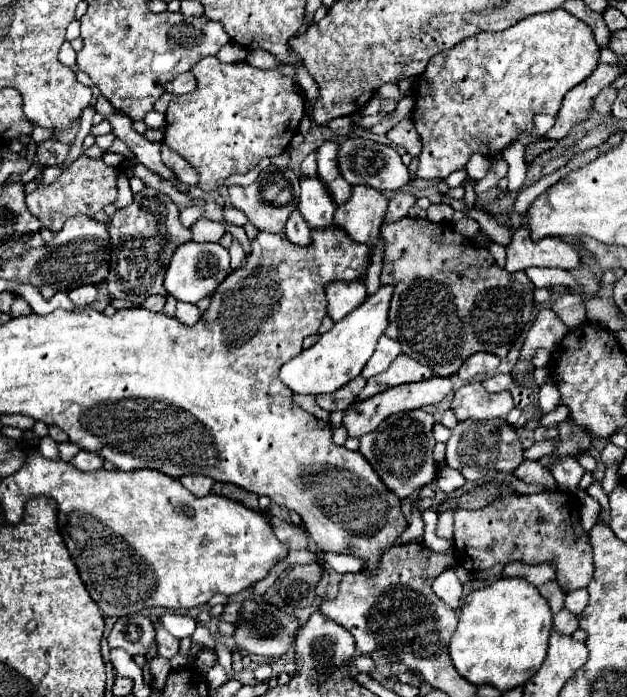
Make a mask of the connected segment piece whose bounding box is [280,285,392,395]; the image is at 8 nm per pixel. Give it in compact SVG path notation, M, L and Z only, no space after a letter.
M382 285L376 295L368 295L360 307L350 311L344 319L334 323L334 327L320 335L320 339L310 347L304 349L300 355L290 359L280 367L280 379L294 391L294 393L332 393L360 375L368 359L376 349L378 337L388 327L388 307L392 297L392 285Z

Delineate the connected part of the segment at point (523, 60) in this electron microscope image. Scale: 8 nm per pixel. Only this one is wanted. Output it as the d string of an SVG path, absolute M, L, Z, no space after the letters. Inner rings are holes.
M564 9L548 11L548 15L532 15L528 19L522 19L520 23L516 23L516 27L508 27L508 31L498 31L496 35L482 31L480 35L474 35L472 39L464 39L464 43L458 43L456 47L452 47L452 49L448 49L448 51L444 51L440 55L436 55L436 59L430 59L430 63L428 63L422 79L418 79L416 91L414 91L416 109L412 113L412 121L416 125L416 131L420 135L420 139L422 139L422 153L420 153L420 165L418 165L416 177L424 177L424 179L446 179L452 171L464 169L466 163L468 163L468 159L470 159L470 155L476 153L476 151L482 153L482 155L486 155L486 157L500 153L506 145L510 145L516 139L516 135L520 131L530 129L532 117L536 113L556 115L558 109L560 109L560 105L562 105L562 99L564 99L566 91L570 91L572 87L576 87L578 83L582 83L594 71L594 67L598 65L598 61L600 61L600 49L598 49L598 45L594 41L592 29L584 21L576 19L574 15L570 15Z

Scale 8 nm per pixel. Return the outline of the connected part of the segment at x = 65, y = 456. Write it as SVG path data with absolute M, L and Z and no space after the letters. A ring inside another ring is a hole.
M71 442L60 443L58 448L59 458L66 462L69 462L80 451L79 445Z

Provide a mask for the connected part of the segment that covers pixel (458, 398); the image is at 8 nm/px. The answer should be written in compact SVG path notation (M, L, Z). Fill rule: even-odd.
M466 385L454 393L452 411L458 421L464 419L506 419L510 409L514 407L514 399L508 391L488 393L482 385Z

